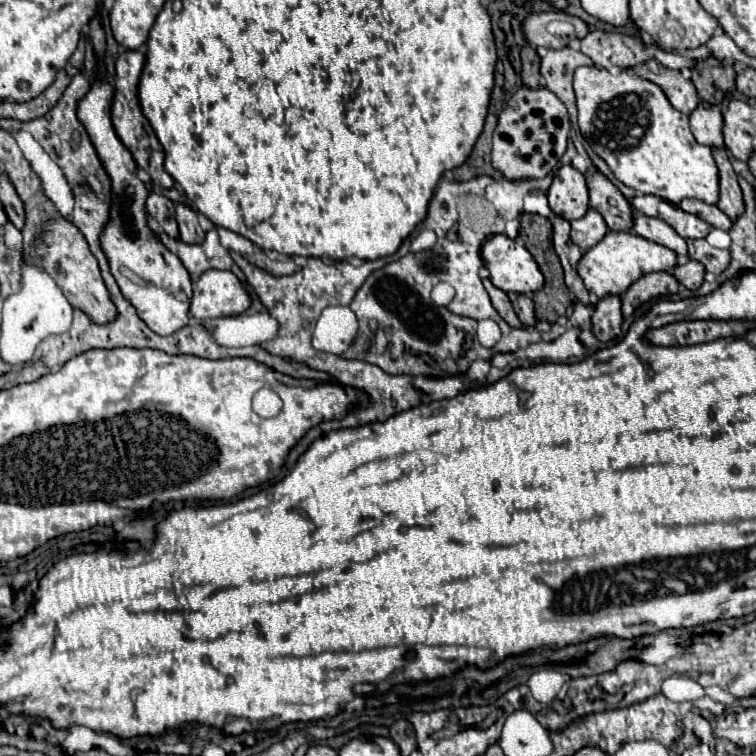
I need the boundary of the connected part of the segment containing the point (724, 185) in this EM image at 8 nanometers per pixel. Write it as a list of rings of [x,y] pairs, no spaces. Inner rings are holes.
[[[713,148],[713,156],[715,156],[715,162],[719,166],[719,176],[721,176],[721,184],[719,184],[721,198],[719,198],[717,208],[723,210],[735,222],[745,210],[745,202],[743,202],[743,194],[741,194],[741,188],[737,182],[737,174],[733,172],[725,150]]]

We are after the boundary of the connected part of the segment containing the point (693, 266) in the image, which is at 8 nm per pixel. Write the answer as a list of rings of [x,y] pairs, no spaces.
[[[689,260],[687,264],[679,264],[679,266],[675,268],[675,278],[677,278],[685,288],[689,288],[691,292],[701,288],[703,276],[705,276],[705,268],[703,268],[703,264],[699,264],[697,260]]]

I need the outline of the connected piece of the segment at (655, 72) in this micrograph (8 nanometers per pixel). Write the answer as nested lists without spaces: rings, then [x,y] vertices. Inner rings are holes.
[[[657,60],[639,64],[633,70],[639,76],[643,76],[645,80],[651,80],[653,84],[661,86],[661,90],[665,92],[665,96],[669,98],[669,102],[673,104],[675,110],[679,110],[683,114],[691,114],[697,108],[697,104],[699,104],[697,90],[691,80],[685,80],[681,76],[681,72],[669,70],[669,68],[661,66]]]

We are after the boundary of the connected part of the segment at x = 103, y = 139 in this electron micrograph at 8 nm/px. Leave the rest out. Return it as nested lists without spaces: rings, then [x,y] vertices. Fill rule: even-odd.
[[[95,78],[87,94],[77,104],[77,118],[85,126],[97,150],[97,156],[111,180],[109,220],[99,236],[99,242],[109,262],[109,270],[117,280],[125,300],[133,304],[137,316],[153,332],[167,336],[189,324],[189,304],[191,304],[193,284],[181,260],[161,244],[161,240],[147,224],[145,200],[149,196],[149,190],[137,176],[137,164],[133,160],[133,154],[115,134],[115,128],[111,124],[111,102],[113,102],[113,86],[105,78]]]

